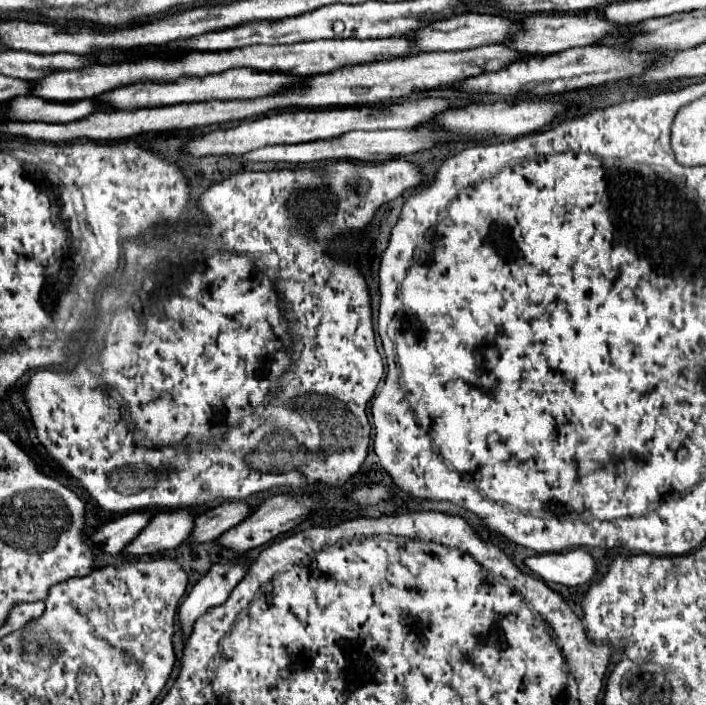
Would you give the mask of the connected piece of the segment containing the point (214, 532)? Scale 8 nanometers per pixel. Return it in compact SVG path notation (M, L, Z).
M223 502L215 508L209 508L209 510L197 514L195 526L193 526L187 542L197 544L197 542L217 540L223 532L227 532L229 528L243 522L247 518L247 514L251 512L251 508L255 508L255 506L251 506L247 502Z

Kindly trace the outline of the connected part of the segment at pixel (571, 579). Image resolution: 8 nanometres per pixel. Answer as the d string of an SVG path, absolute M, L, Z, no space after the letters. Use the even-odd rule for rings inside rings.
M573 548L569 552L559 554L539 554L525 558L525 566L531 574L539 576L545 582L555 582L563 586L581 586L593 580L595 576L595 560L583 550Z

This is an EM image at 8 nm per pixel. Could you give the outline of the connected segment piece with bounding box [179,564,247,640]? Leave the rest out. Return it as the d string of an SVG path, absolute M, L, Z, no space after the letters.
M221 564L213 566L191 590L191 594L185 598L185 602L179 608L179 624L183 640L189 638L193 624L197 618L207 614L209 608L221 606L231 590L239 584L239 580L245 576L247 564Z

